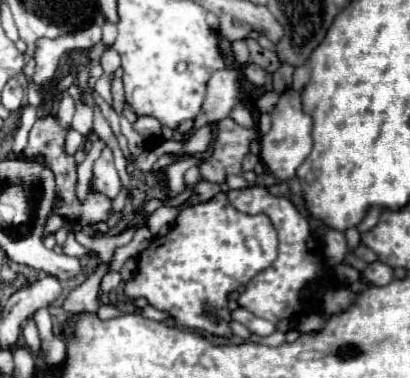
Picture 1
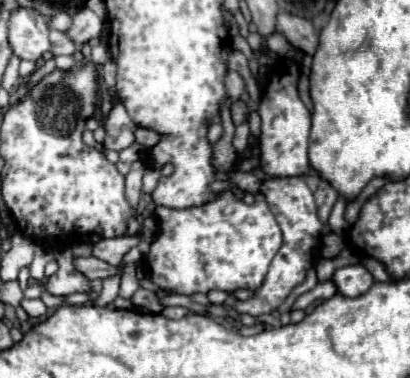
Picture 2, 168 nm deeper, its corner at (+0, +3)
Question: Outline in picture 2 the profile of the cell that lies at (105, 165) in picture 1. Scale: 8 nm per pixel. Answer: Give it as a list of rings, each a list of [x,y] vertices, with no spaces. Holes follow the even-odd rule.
[[[117,102],[105,122],[103,146],[109,150],[115,150],[115,152],[121,152],[121,150],[129,148],[131,144],[135,144],[135,130],[137,130],[137,124],[129,118],[129,114],[121,106],[121,102]]]

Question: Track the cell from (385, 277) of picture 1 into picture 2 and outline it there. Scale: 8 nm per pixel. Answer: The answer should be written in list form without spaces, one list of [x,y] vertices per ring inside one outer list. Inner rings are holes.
[[[355,264],[355,266],[339,268],[333,274],[333,282],[339,286],[339,294],[353,298],[353,296],[365,294],[375,280],[373,280],[373,276],[369,274],[369,270],[365,266]]]

